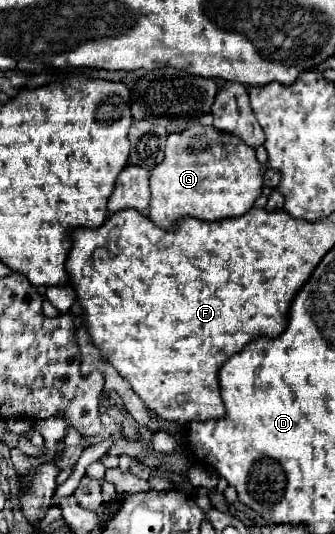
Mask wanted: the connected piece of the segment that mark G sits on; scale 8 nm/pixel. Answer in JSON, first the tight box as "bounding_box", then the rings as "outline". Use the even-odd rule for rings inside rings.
{"bounding_box":[148,126,264,228],"outline":[[[192,126],[182,132],[172,132],[166,140],[164,148],[164,160],[156,164],[150,172],[150,206],[148,206],[148,216],[162,228],[170,228],[172,224],[178,222],[182,216],[192,216],[198,220],[222,220],[222,218],[234,218],[246,214],[254,200],[260,196],[260,190],[264,186],[264,178],[260,172],[260,162],[254,156],[252,146],[244,144],[240,138],[220,132],[214,126]]]}

